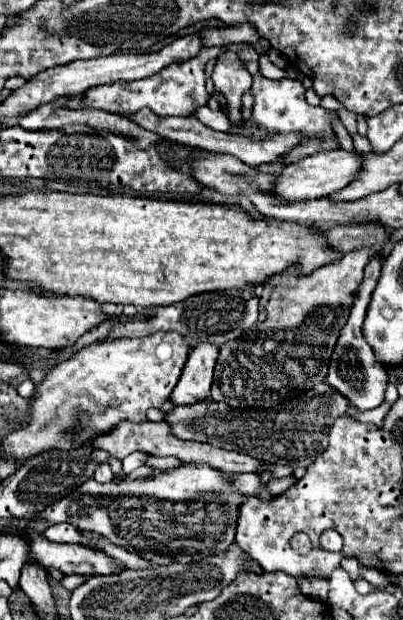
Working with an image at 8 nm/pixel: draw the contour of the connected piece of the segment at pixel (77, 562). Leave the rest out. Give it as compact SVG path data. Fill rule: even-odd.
M31 534L31 558L43 568L57 568L63 574L81 574L87 578L111 576L127 570L127 566L103 552L95 552L79 544L53 544L37 534Z

